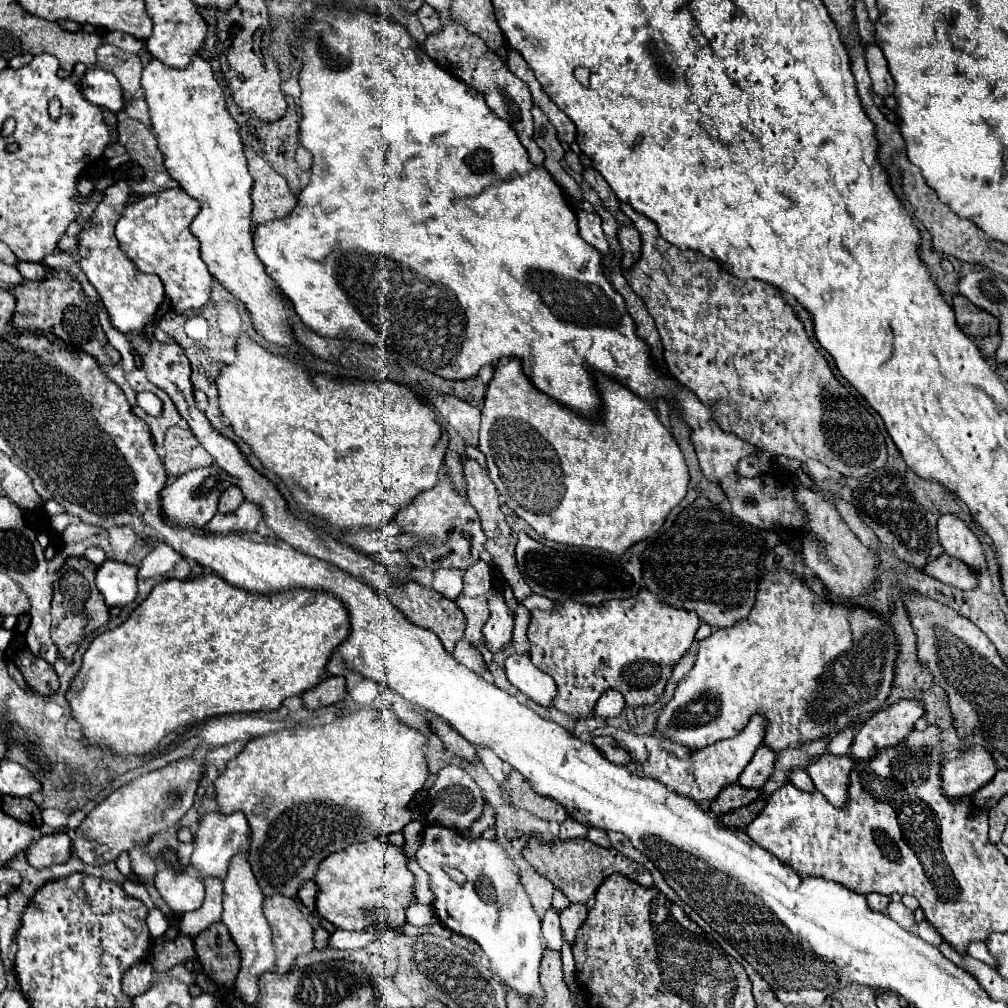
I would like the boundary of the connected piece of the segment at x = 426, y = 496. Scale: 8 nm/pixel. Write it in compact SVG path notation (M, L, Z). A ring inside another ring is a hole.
M447 478L439 480L435 488L421 492L421 496L417 496L417 500L413 500L411 506L401 508L401 512L395 516L395 522L399 524L401 534L411 534L421 538L419 546L411 550L403 550L403 556L411 568L467 570L471 564L479 562L485 552L487 536L481 530L475 508L465 500L465 496L455 492L453 484Z

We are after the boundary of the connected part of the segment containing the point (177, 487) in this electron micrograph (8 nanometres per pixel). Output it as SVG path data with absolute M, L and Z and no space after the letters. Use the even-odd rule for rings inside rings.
M197 468L193 472L187 472L185 476L179 476L169 486L161 490L161 510L167 524L175 528L203 528L217 512L217 502L221 496L221 490L233 486L229 476L221 472L219 468Z

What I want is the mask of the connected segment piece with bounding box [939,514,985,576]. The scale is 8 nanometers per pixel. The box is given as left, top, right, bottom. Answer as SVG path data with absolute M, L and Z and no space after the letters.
M945 514L939 518L939 544L947 556L965 562L977 576L985 572L985 556L979 540L955 514Z

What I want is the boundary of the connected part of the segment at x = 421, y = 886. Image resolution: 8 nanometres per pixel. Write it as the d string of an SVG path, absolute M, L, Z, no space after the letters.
M409 860L409 870L413 870L415 878L417 878L417 902L425 902L425 904L431 904L435 894L431 890L431 878L429 874L417 864L417 860Z

